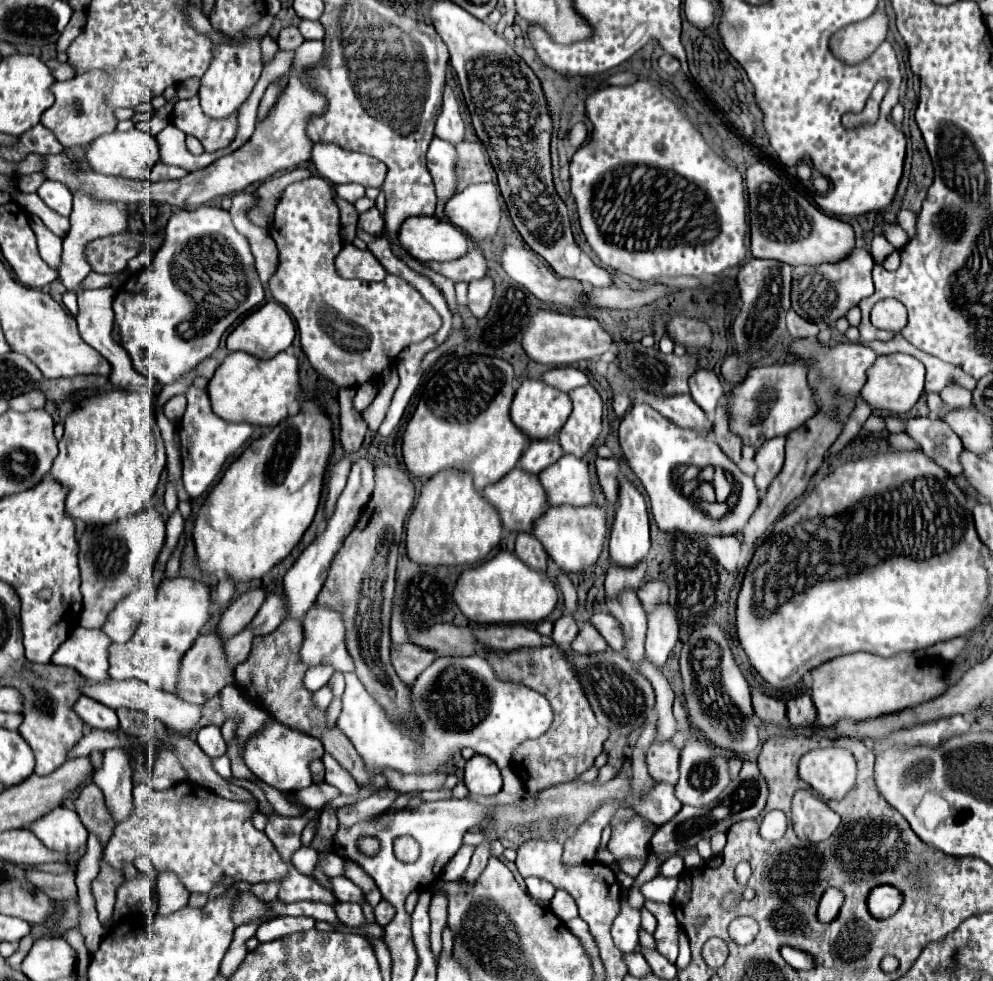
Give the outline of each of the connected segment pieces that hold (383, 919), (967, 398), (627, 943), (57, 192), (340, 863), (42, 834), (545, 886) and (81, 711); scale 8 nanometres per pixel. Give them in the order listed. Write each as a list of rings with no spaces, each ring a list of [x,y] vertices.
[[[380,900],[380,904],[374,908],[374,914],[376,914],[376,920],[380,926],[386,926],[392,918],[394,918],[394,906],[386,900]]]
[[[950,382],[942,392],[940,392],[940,398],[942,402],[948,406],[948,408],[966,408],[972,404],[972,392],[958,386],[956,382]]]
[[[622,900],[622,910],[612,924],[614,944],[622,952],[634,952],[638,946],[638,928],[640,928],[640,910],[632,910],[626,900]]]
[[[46,180],[38,192],[40,200],[50,208],[50,210],[56,210],[60,216],[70,216],[72,212],[72,196],[68,192],[68,188],[64,188],[64,184],[60,182],[50,182]]]
[[[330,854],[322,864],[322,870],[328,874],[328,876],[344,876],[344,860],[340,860],[336,854]]]
[[[64,806],[32,822],[30,832],[34,832],[48,848],[58,852],[76,852],[76,848],[86,844],[88,838],[88,830],[80,822],[78,814]]]
[[[526,878],[526,888],[528,888],[528,892],[530,892],[532,898],[536,898],[536,900],[544,900],[544,902],[552,900],[554,890],[556,890],[550,882],[540,880],[540,878]]]
[[[80,696],[78,702],[74,704],[74,710],[88,728],[98,728],[98,730],[116,730],[118,728],[116,712],[88,696]]]

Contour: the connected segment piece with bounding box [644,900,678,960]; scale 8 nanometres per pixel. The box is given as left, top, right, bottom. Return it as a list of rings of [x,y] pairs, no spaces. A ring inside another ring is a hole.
[[[646,902],[644,904],[658,920],[654,940],[656,940],[656,950],[662,952],[664,958],[676,960],[678,958],[678,922],[676,916],[670,908],[670,904],[656,904],[656,902]]]

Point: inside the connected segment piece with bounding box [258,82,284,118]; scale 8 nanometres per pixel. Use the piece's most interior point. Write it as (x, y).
(272, 92)

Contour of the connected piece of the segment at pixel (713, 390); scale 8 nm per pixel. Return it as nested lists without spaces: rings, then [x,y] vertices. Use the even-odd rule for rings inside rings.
[[[698,368],[692,374],[692,378],[688,380],[688,384],[690,384],[690,394],[696,400],[696,404],[706,414],[714,414],[718,400],[724,396],[724,388],[722,388],[718,376],[712,370]]]

